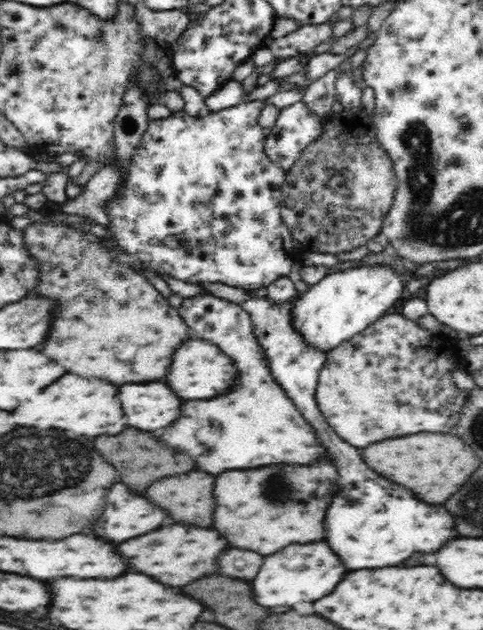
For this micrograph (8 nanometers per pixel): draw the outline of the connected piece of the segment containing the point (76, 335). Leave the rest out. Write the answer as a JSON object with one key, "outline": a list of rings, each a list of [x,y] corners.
{"outline":[[[34,224],[32,228],[22,230],[22,233],[28,251],[38,260],[42,271],[42,282],[33,294],[58,299],[58,308],[64,306],[56,316],[54,334],[44,346],[44,352],[78,376],[98,376],[116,384],[164,380],[166,370],[170,370],[170,358],[174,358],[174,350],[178,350],[186,338],[194,337],[178,309],[172,308],[168,299],[164,299],[143,275],[116,264],[109,252],[104,252],[96,244],[96,236],[93,234],[78,236],[66,225],[60,228],[60,225],[40,224]]]}

